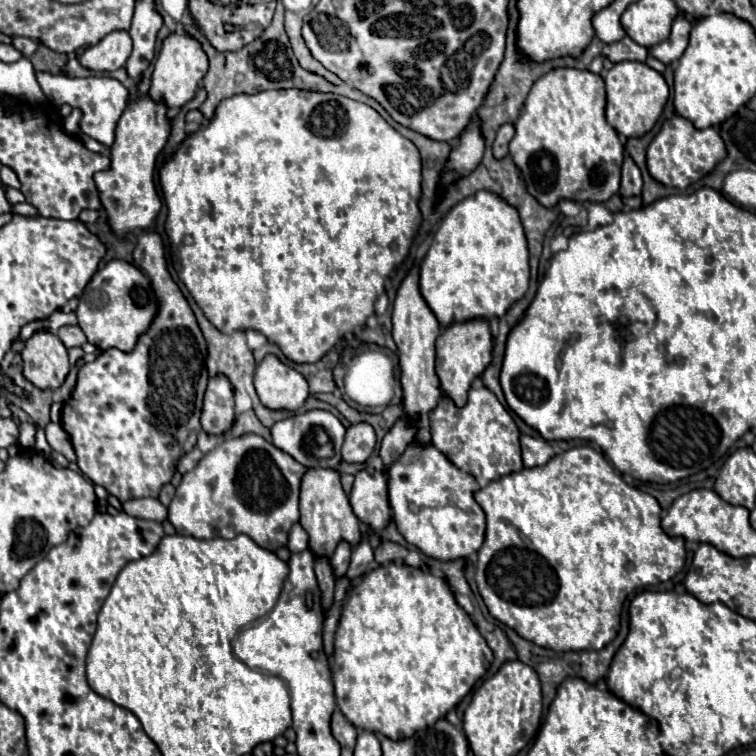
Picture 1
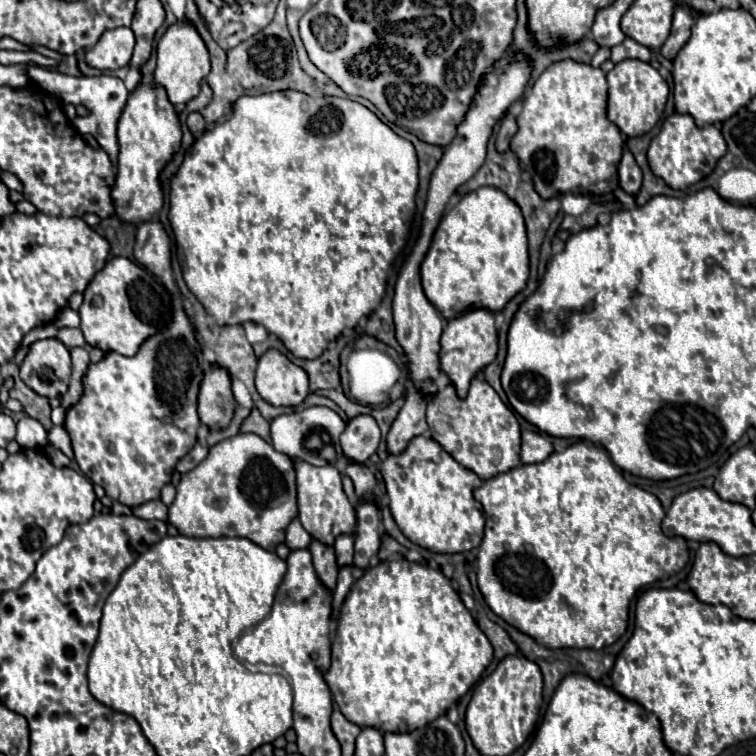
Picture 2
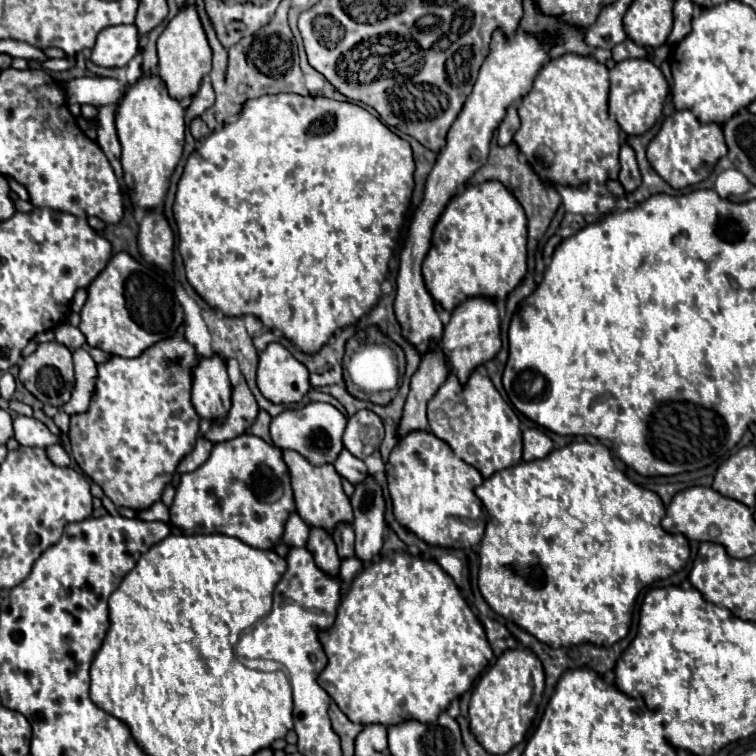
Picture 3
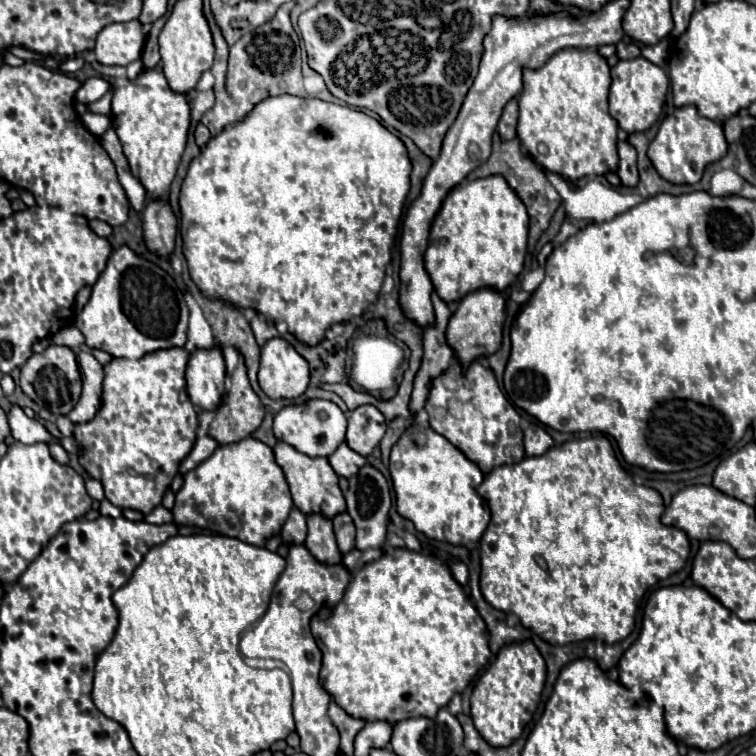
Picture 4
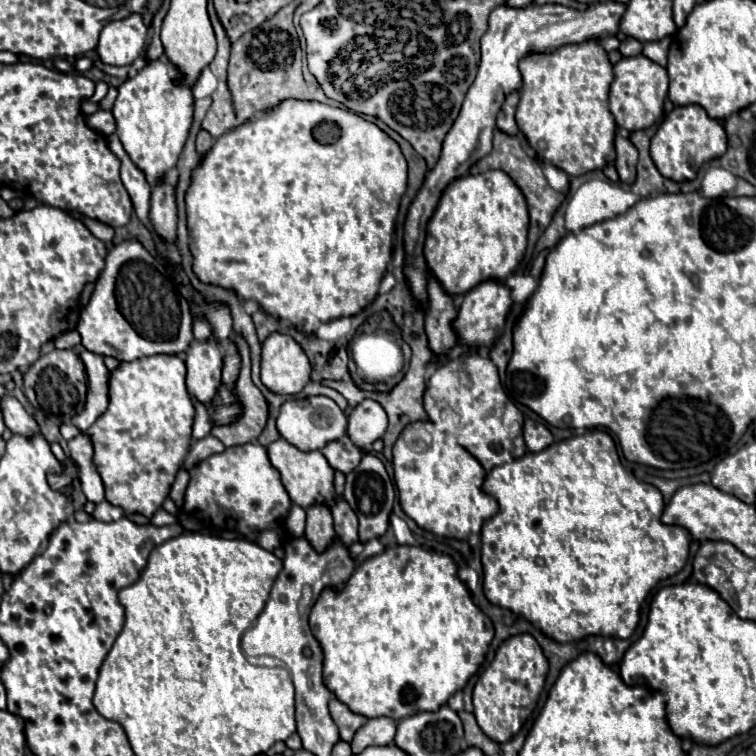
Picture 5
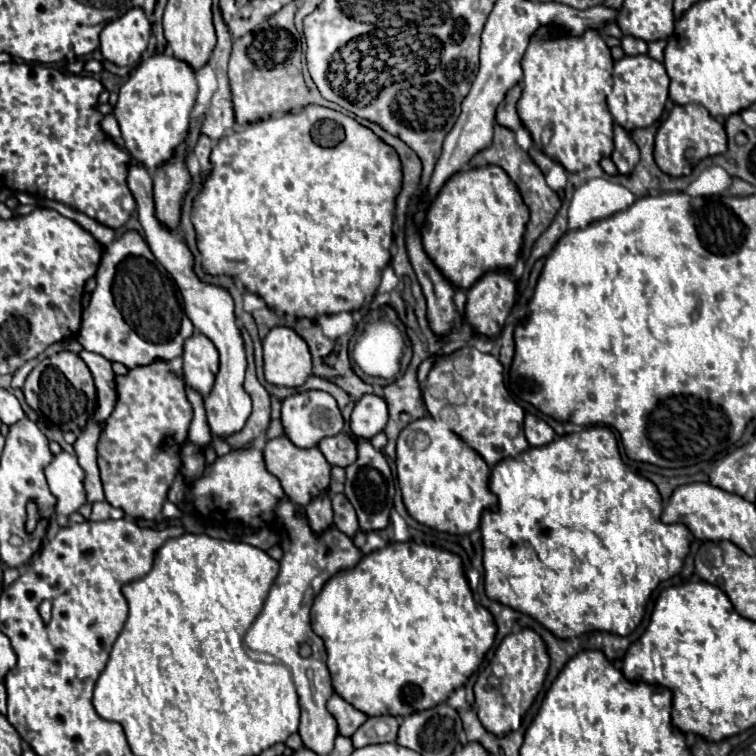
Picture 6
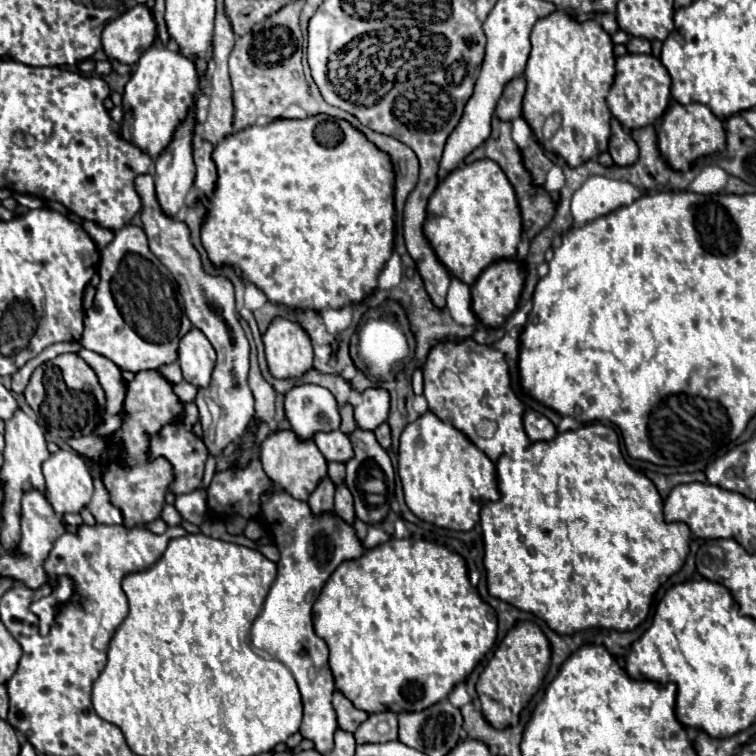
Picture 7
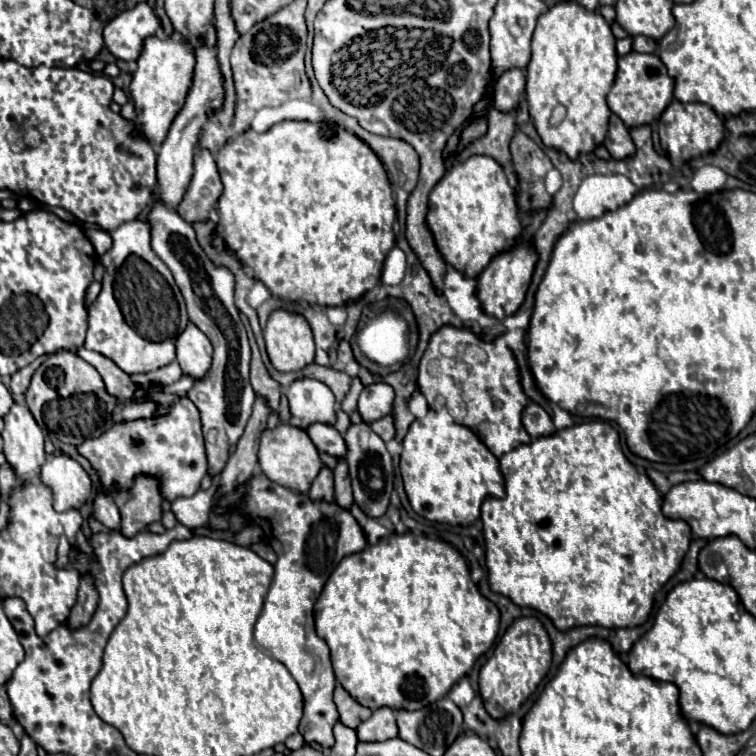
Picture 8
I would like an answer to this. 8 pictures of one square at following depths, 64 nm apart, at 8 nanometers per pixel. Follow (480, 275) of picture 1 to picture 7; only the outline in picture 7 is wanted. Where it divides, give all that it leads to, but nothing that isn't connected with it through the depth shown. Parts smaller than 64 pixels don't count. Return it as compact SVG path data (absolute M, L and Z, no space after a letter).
M476 160L472 164L458 166L452 170L434 190L428 200L428 214L424 220L424 234L428 236L438 260L462 282L474 284L484 268L488 268L494 260L514 258L520 236L522 236L522 218L516 202L516 192L502 168L494 160Z

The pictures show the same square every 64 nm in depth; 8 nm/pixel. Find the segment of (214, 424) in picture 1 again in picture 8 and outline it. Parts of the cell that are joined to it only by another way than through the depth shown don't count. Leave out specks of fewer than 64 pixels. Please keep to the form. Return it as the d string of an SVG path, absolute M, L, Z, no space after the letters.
M188 322L188 328L184 328L176 340L176 356L184 374L204 378L212 362L212 344L208 344L208 336L204 336L196 324Z

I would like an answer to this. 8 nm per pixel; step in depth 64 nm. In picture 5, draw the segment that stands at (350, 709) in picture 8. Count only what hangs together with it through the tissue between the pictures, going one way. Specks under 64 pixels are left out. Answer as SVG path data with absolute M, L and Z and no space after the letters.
M332 698L328 706L330 706L330 716L334 718L334 722L336 722L338 728L340 728L340 738L346 740L346 742L350 742L352 736L354 736L354 732L368 720L368 718L356 714L356 712L352 712L352 710L350 710L346 704L342 704L338 698Z

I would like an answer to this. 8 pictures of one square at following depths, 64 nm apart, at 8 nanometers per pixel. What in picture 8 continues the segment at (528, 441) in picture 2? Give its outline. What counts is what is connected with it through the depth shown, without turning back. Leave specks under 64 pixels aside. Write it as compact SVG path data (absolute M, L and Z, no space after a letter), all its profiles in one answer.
M530 402L524 412L522 412L522 424L526 428L526 432L532 436L532 438L540 438L540 436L546 436L546 434L552 434L556 428L552 424L552 418L548 416L548 412L538 406L536 402Z

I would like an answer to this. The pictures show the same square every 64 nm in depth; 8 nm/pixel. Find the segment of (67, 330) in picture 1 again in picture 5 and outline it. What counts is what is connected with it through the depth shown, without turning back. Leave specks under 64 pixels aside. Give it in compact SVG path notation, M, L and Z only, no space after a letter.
M70 330L70 332L64 332L62 336L58 336L54 340L54 346L56 348L74 348L76 344L80 344L80 334L76 330Z

